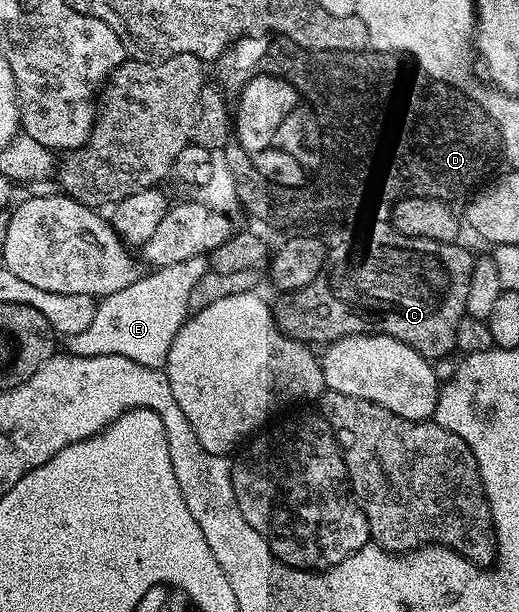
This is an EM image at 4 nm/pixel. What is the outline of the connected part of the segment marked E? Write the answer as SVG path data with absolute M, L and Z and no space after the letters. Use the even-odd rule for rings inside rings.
M195 256L193 260L178 262L169 268L157 268L150 272L150 276L141 275L140 279L130 286L111 292L97 303L94 318L90 318L90 326L86 326L86 330L82 330L79 334L67 337L67 351L74 356L121 356L147 368L163 369L168 363L170 346L190 315L188 310L190 289L207 270L207 259L204 256Z

